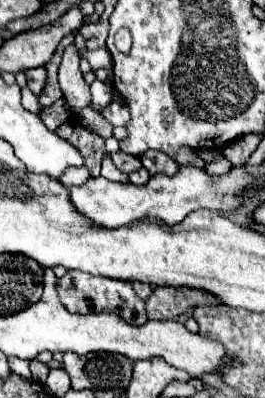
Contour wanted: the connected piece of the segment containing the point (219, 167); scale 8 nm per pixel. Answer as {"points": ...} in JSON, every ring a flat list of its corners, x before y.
{"points":[[223,155,218,157,216,160,206,163,205,170,206,172,213,176,213,175,223,175,231,169,230,161,224,158]]}

